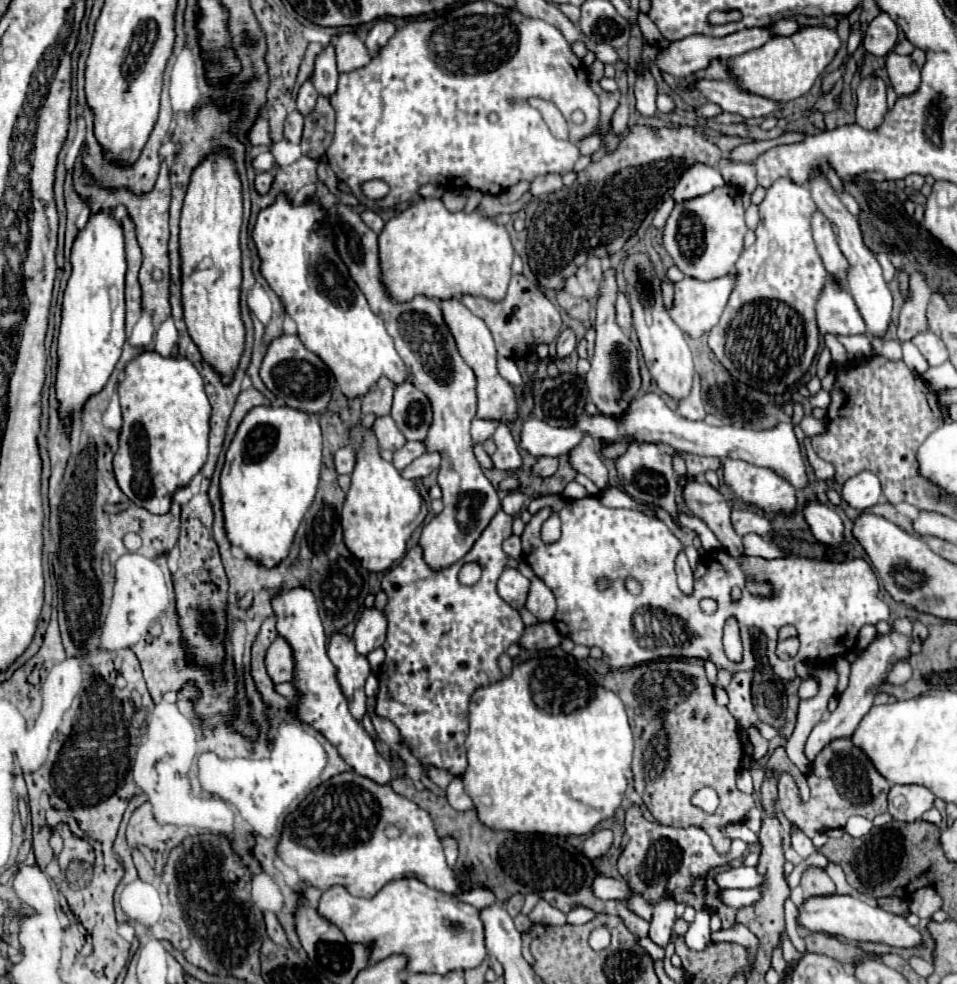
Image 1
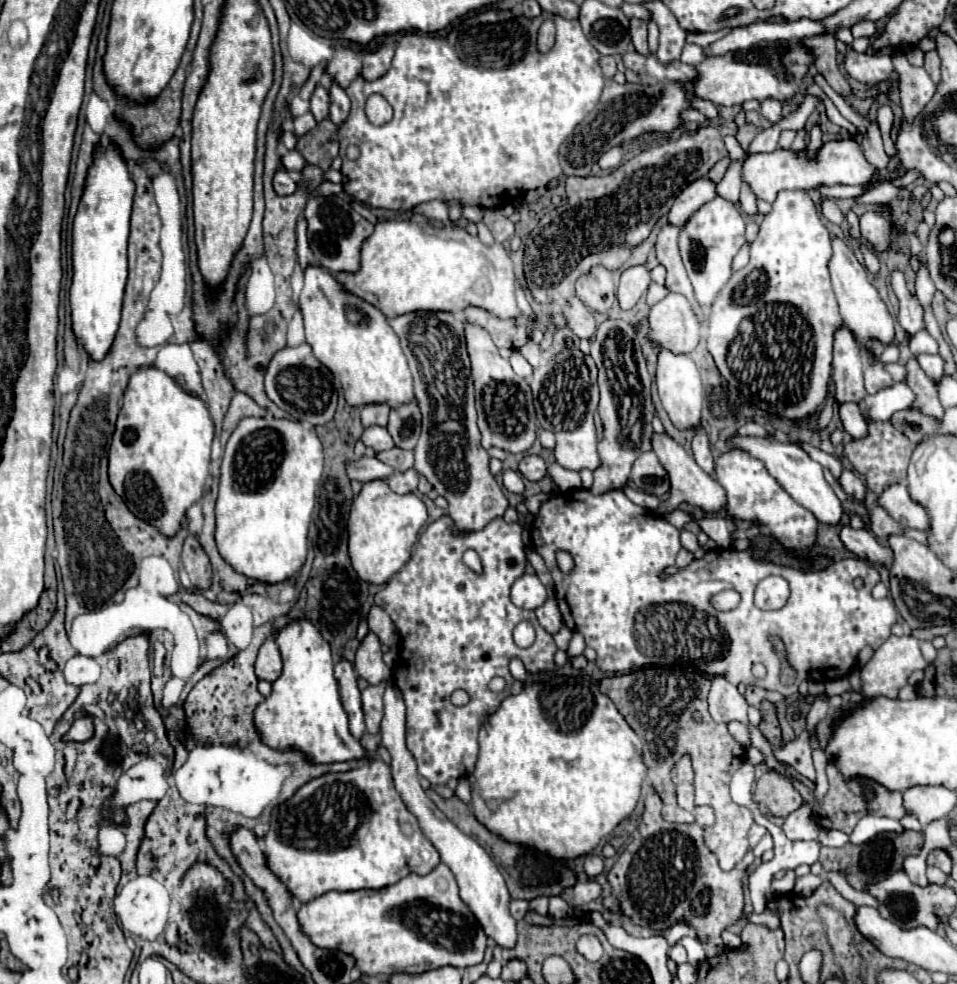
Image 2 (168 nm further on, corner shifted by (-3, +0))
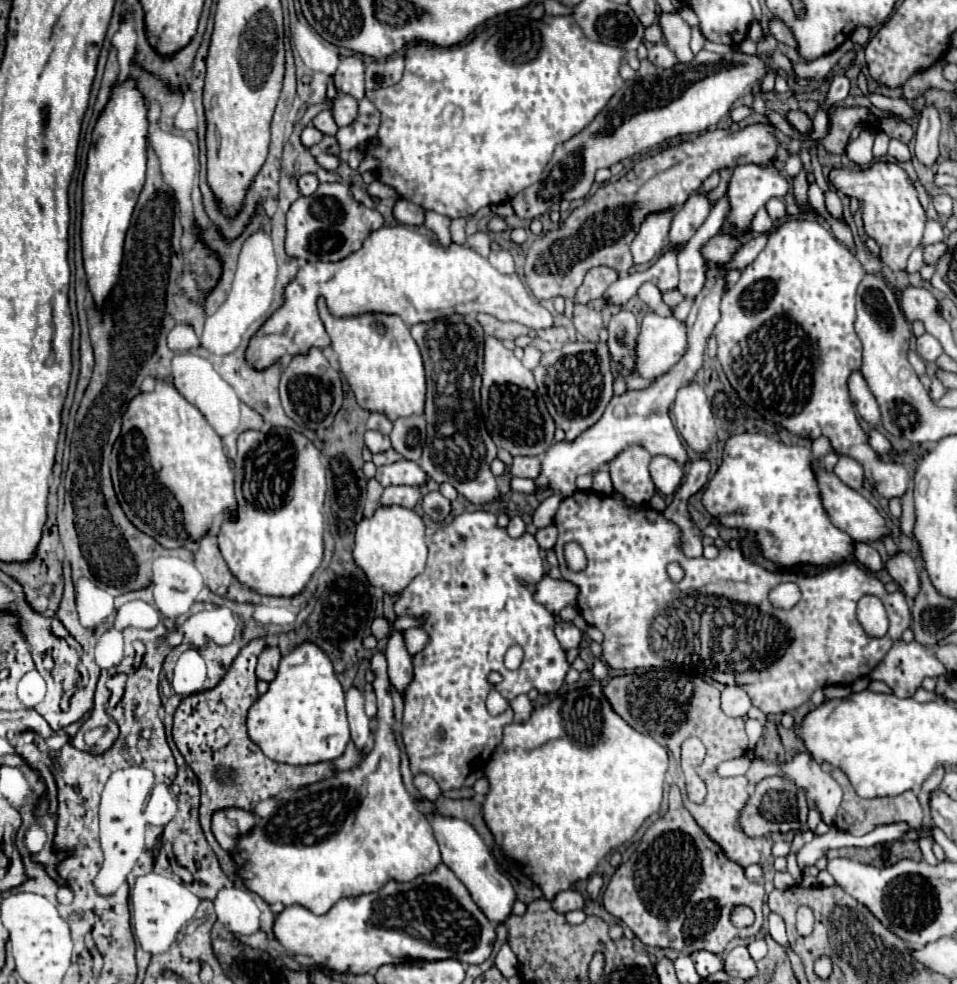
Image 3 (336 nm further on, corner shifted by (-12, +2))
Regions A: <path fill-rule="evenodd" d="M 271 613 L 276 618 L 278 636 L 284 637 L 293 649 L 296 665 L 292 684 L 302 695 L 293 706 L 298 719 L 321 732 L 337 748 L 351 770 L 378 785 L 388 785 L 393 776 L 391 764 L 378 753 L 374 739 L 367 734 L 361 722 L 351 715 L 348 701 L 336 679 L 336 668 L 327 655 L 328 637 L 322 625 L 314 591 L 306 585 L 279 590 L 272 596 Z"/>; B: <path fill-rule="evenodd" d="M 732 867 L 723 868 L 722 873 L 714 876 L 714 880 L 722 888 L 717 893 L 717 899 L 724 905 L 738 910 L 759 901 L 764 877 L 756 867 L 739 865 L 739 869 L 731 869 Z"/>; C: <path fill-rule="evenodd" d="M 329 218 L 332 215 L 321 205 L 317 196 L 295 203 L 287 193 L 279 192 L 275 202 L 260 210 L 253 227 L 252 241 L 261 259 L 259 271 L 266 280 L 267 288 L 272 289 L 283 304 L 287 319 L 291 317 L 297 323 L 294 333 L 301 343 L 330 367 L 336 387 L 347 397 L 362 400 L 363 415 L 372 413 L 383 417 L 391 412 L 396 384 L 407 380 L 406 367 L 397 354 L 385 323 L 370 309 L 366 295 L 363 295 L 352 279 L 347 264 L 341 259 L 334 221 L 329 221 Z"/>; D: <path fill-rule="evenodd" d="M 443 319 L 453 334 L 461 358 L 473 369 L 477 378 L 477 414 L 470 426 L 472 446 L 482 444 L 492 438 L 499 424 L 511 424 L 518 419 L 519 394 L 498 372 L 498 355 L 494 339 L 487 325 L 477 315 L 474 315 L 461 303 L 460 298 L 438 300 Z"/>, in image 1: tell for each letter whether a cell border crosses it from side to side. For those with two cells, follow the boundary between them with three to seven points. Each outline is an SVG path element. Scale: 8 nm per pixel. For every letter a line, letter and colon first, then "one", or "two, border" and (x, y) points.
A: one
B: two, border (760, 887), (746, 889), (722, 888)
C: two, border (395, 384), (385, 375), (382, 375), (361, 398)
D: two, border (476, 417), (496, 418), (503, 422)

